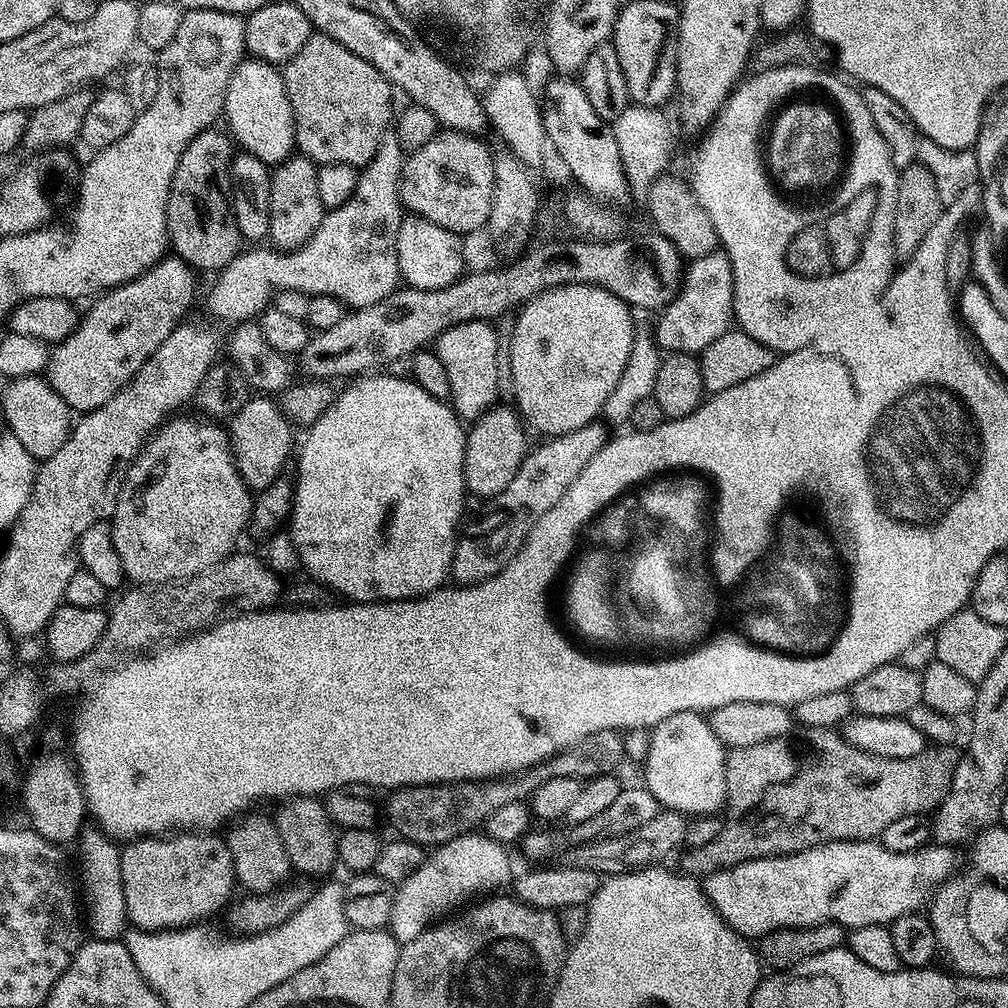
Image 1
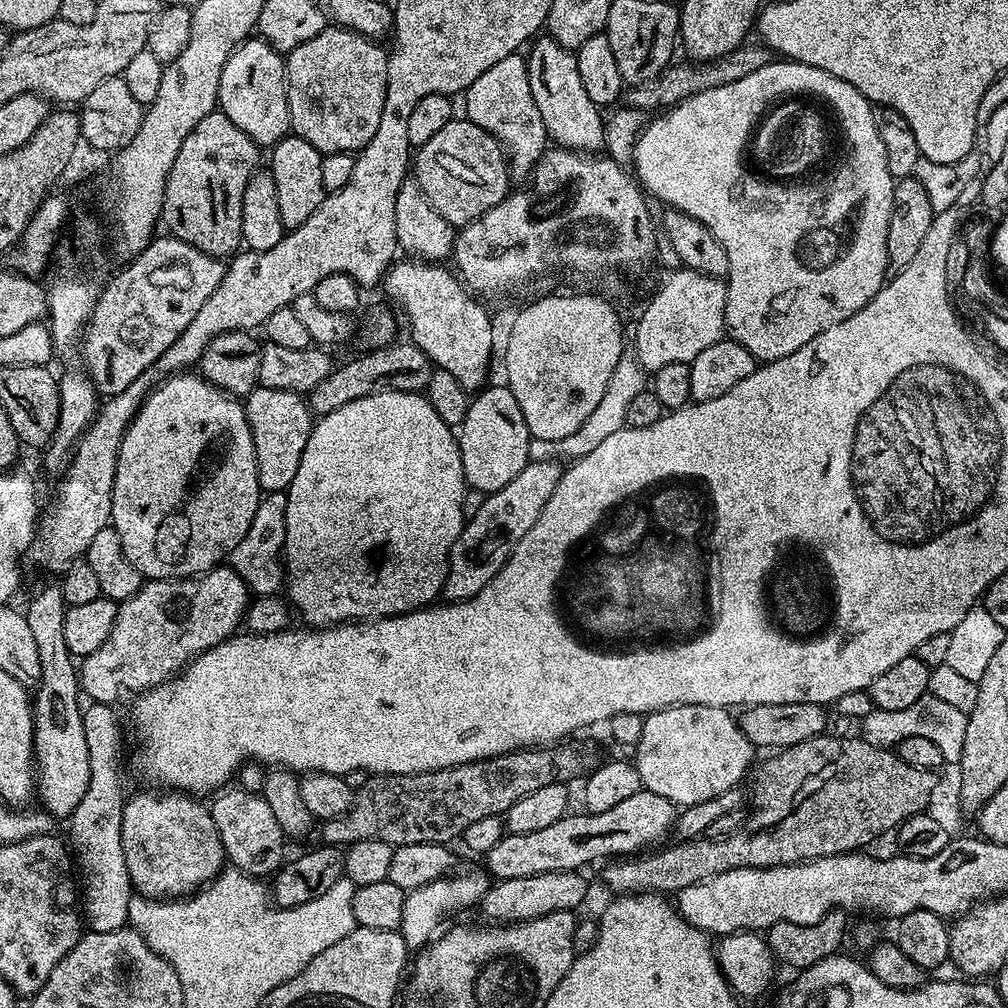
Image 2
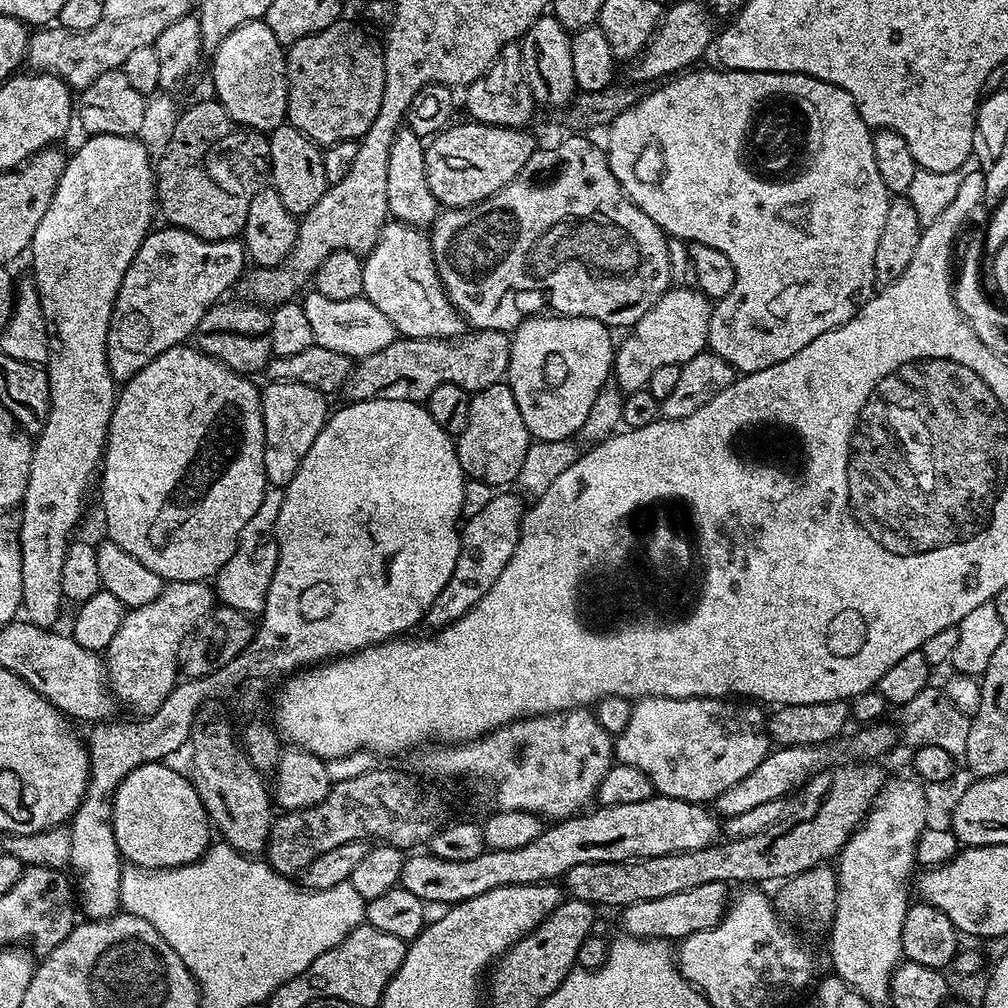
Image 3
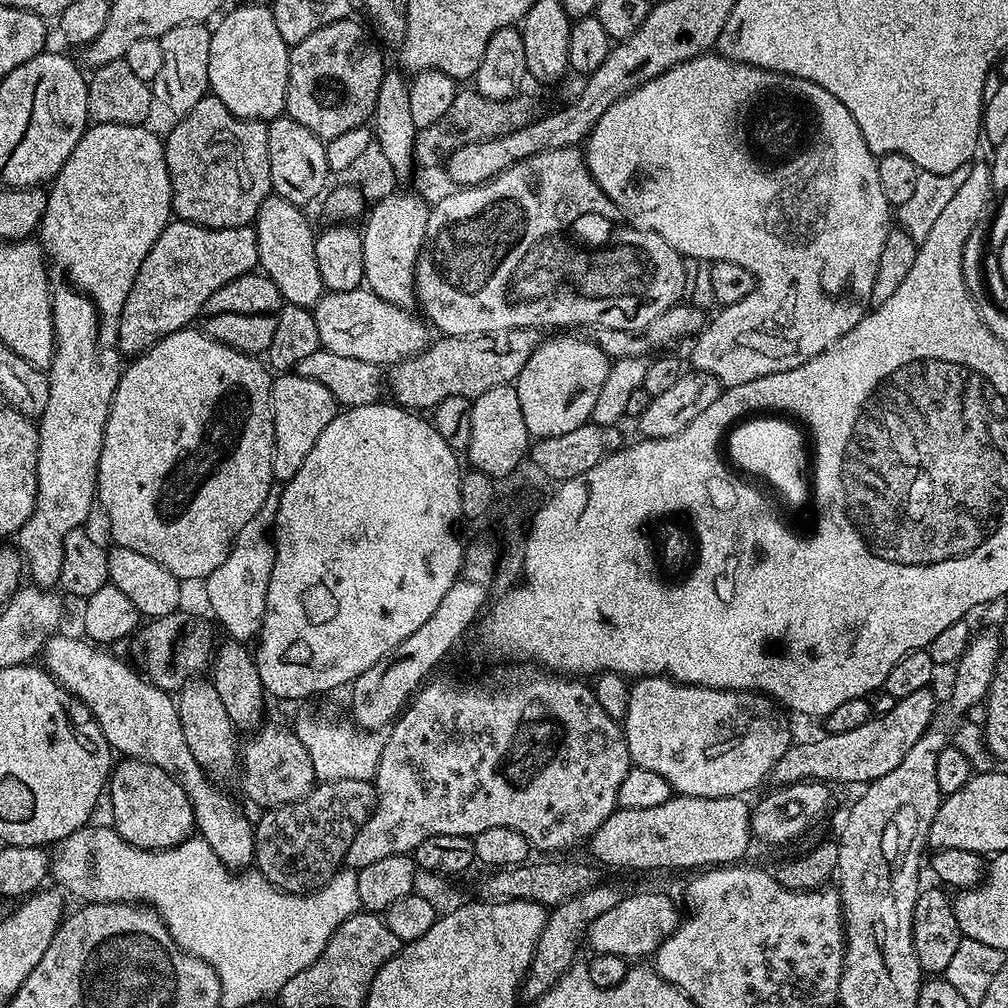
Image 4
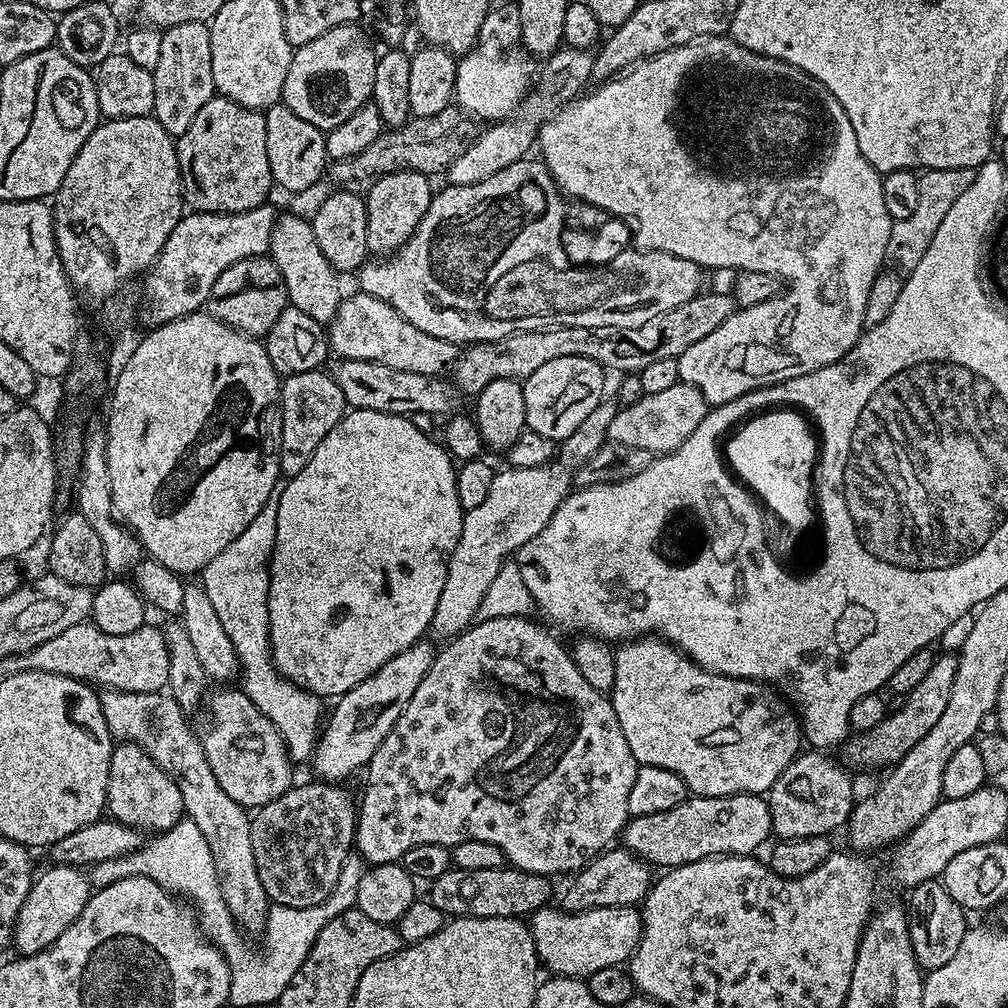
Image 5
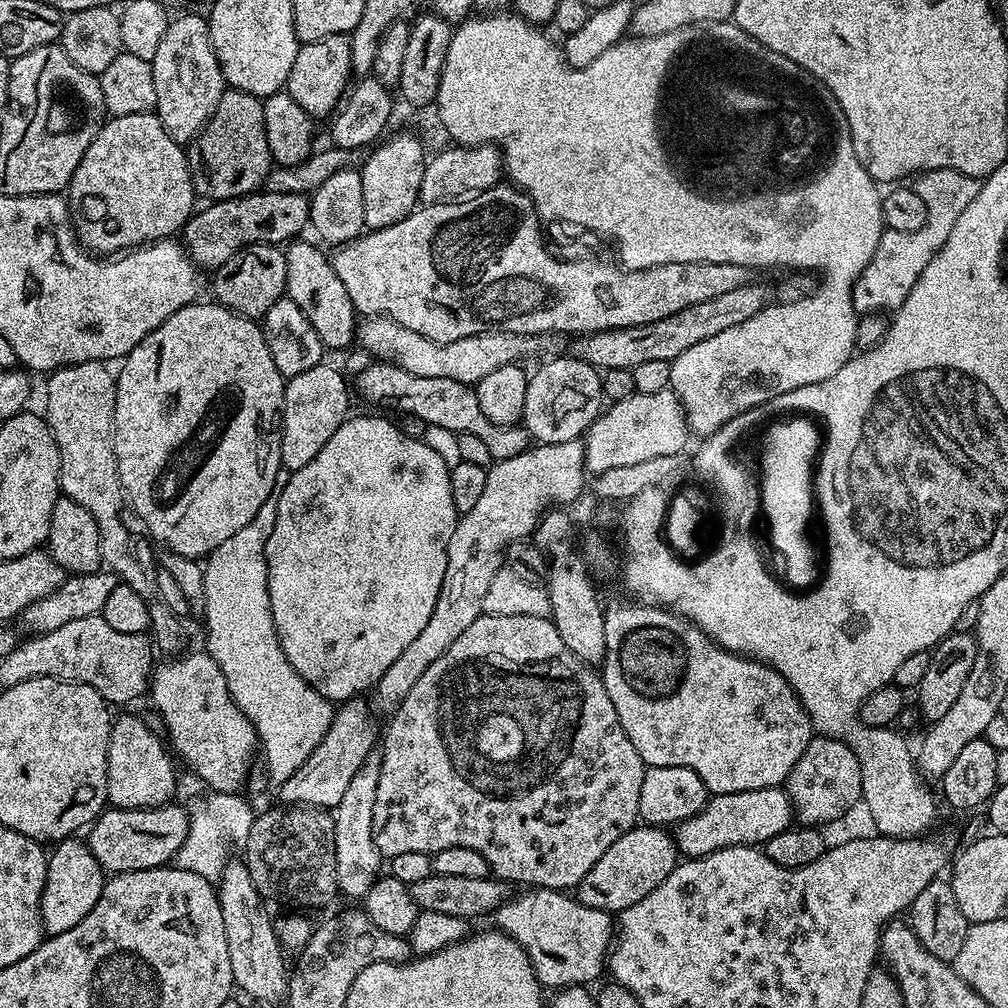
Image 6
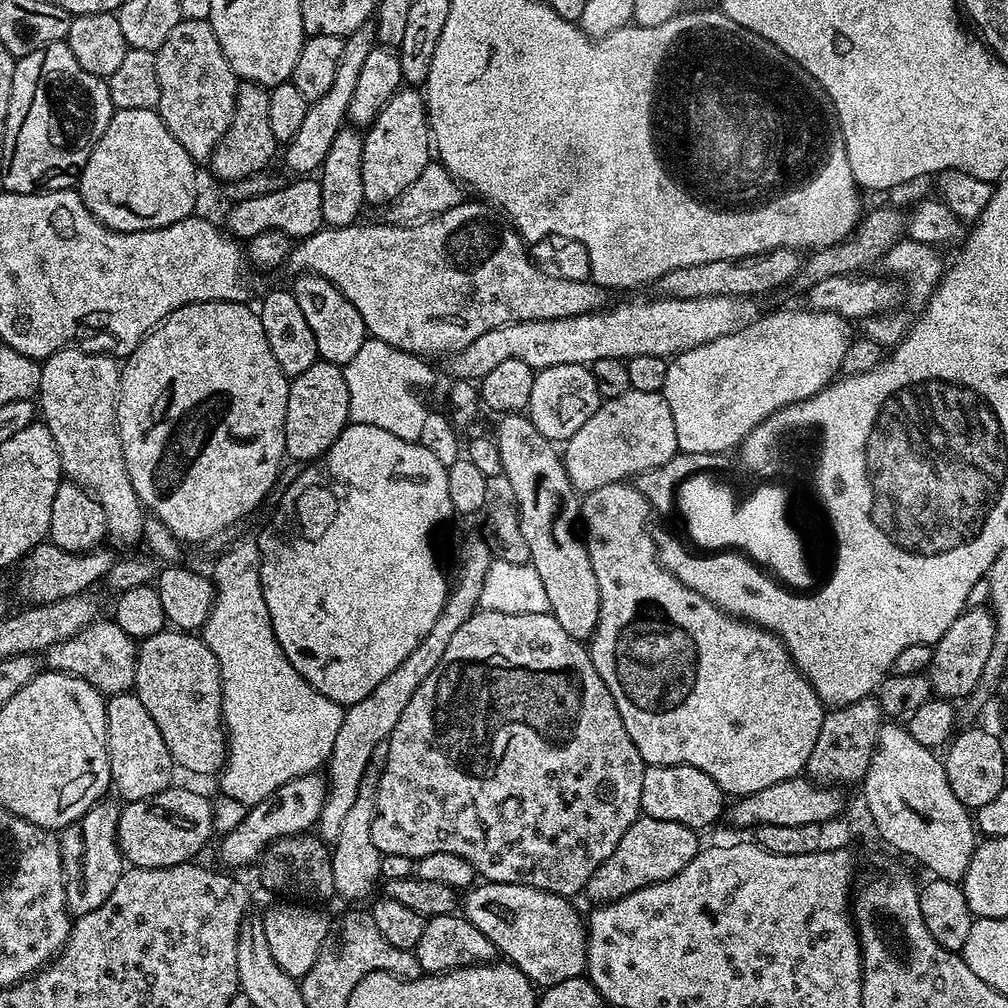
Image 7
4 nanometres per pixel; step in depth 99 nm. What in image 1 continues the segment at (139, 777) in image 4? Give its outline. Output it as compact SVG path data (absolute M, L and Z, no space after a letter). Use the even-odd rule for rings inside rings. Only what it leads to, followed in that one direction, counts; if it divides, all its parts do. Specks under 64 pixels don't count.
M181 830L163 836L141 836L138 840L127 841L120 848L120 858L128 920L131 927L145 928L148 932L167 932L170 928L187 928L190 924L207 921L207 916L214 915L233 899L232 891L238 888L234 858L228 849L227 839L220 834Z

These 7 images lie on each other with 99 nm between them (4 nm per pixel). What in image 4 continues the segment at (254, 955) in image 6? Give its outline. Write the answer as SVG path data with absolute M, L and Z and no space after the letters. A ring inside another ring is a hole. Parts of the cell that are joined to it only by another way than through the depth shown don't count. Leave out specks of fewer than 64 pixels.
M63 634L51 636L42 649L43 667L68 693L76 696L92 711L92 717L98 722L113 753L133 760L145 760L166 770L166 774L170 774L170 778L174 778L174 782L178 782L178 786L186 790L186 798L190 798L190 806L196 819L195 831L208 843L210 850L218 854L218 858L226 867L233 870L247 869L244 867L247 864L249 867L256 855L253 821L251 819L248 821L244 817L243 810L220 789L223 787L211 779L208 773L202 770L202 766L198 766L198 758L194 758L194 753L190 751L190 746L182 734L182 722L178 718L175 699L158 686L151 684L135 667L132 669L130 665L123 664L118 657L111 656L108 653L111 651L77 636L63 636Z

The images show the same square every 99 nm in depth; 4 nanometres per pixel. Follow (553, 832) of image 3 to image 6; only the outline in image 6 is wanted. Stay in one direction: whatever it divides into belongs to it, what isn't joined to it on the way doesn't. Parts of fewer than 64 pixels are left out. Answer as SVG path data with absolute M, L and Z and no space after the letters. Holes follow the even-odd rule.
M783 787L742 790L738 794L713 795L698 814L675 825L674 839L681 857L695 858L730 846L762 846L793 824L792 803Z

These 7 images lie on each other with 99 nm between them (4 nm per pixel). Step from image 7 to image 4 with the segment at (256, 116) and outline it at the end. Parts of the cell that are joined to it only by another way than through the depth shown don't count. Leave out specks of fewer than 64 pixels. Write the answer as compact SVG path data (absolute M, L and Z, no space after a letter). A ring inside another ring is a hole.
M214 95L203 96L198 102L198 106L194 106L194 110L190 110L185 116L179 117L175 121L176 125L169 130L168 136L163 137L164 153L166 154L166 166L170 174L170 186L172 187L172 210L177 220L185 220L191 224L197 224L203 228L233 228L234 226L249 226L255 221L258 214L258 206L262 206L262 202L272 192L272 183L270 182L270 158L268 157L268 126L263 120L243 120L234 114L230 114L230 110L226 110L226 106L222 106L220 99Z

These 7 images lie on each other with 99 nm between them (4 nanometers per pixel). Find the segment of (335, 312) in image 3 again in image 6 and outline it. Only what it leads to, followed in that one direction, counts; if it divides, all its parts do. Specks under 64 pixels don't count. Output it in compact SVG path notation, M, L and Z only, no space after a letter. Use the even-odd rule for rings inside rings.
M389 316L361 319L354 336L359 347L377 361L397 364L402 370L410 370L410 374L419 374L421 378L454 378L454 382L469 386L475 386L482 378L486 378L486 374L498 370L498 366L524 362L527 356L542 351L546 342L544 336L495 331L443 344L430 338L422 338L418 330L406 330L406 326L394 322Z

